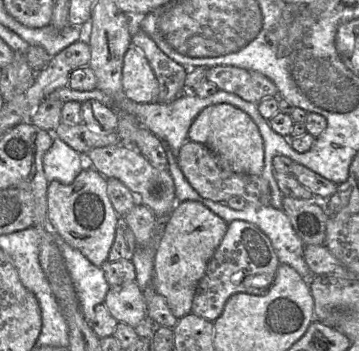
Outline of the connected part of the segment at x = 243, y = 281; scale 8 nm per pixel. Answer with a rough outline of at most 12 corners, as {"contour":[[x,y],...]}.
{"contour":[[242,220],[197,285],[191,313],[214,322],[232,295],[270,289],[270,239]]}

